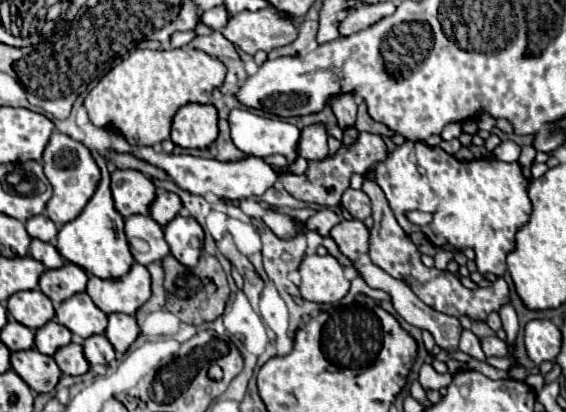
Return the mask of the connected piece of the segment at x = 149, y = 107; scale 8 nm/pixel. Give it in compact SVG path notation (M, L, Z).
M195 48L137 50L99 80L87 94L85 108L97 128L111 124L131 146L153 146L169 138L173 116L181 106L209 104L213 90L221 88L225 74L227 68L219 58Z

